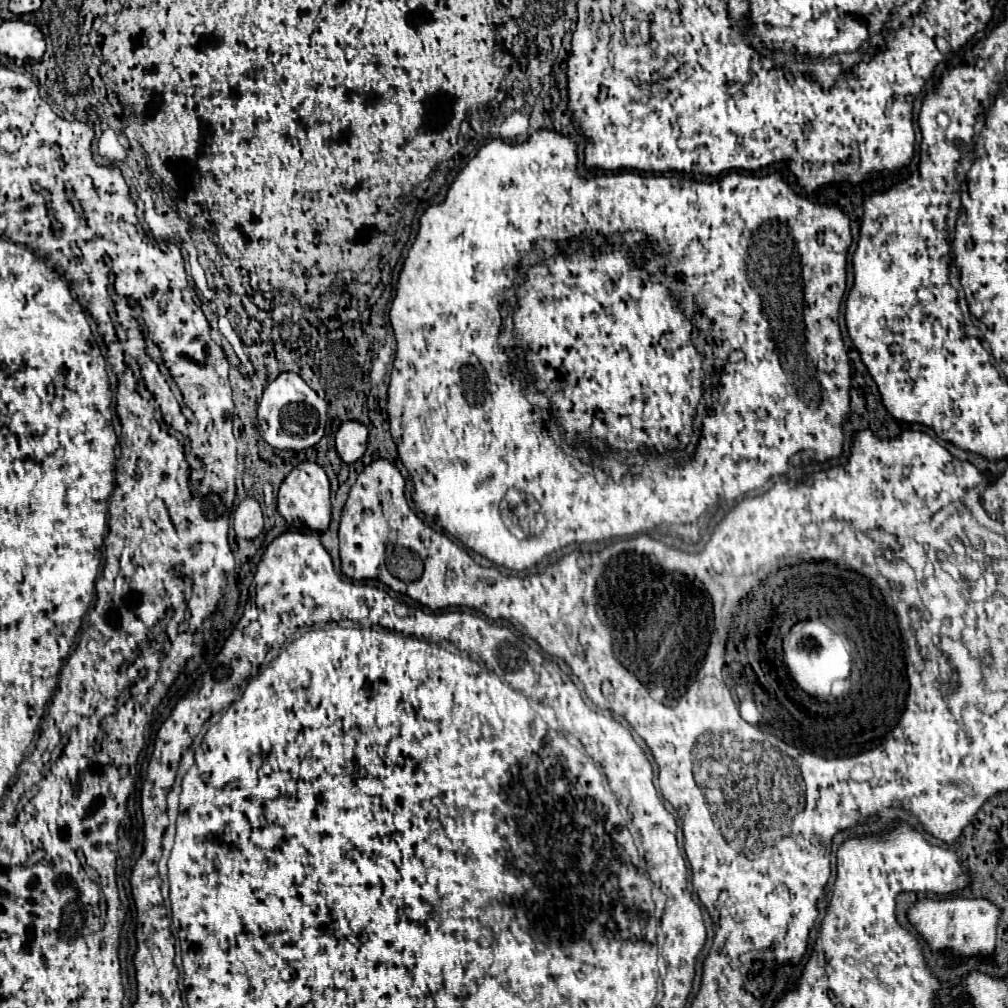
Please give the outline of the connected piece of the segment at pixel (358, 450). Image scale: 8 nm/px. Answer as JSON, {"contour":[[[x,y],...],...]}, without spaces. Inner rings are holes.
{"contour":[[[346,421],[336,433],[336,451],[344,463],[356,463],[366,451],[368,429],[358,421]]]}

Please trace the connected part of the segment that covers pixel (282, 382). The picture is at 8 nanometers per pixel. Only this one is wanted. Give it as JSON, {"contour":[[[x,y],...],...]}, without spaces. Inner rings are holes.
{"contour":[[[280,373],[262,393],[258,401],[258,433],[274,449],[302,451],[314,447],[324,437],[328,415],[326,403],[296,373]]]}

